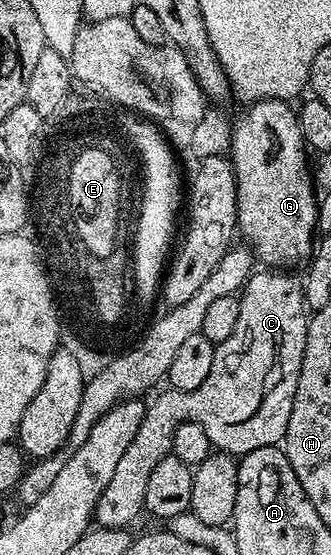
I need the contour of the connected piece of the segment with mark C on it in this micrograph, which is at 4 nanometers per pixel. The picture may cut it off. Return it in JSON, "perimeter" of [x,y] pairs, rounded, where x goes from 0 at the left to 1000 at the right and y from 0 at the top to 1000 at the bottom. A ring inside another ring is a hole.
{"perimeter":[[[855,485],[782,486],[773,486],[728,519],[728,564],[716,571],[716,586],[704,600],[680,607],[680,614],[656,620],[644,636],[644,659],[631,663],[631,679],[619,679],[619,688],[595,694],[595,701],[568,705],[495,701],[456,728],[441,728],[432,757],[414,773],[414,787],[390,795],[378,823],[366,823],[329,874],[317,874],[317,888],[305,888],[287,912],[281,935],[296,948],[384,953],[420,926],[435,926],[432,905],[438,881],[450,874],[450,852],[462,852],[462,843],[483,834],[486,823],[517,818],[523,780],[535,780],[535,766],[607,766],[647,811],[680,813],[713,823],[749,820],[764,809],[852,800],[855,782],[873,766],[873,744],[885,744],[885,715],[897,708],[897,679],[909,672],[909,650],[921,636],[934,568],[921,559],[915,519],[894,497],[888,503],[885,497],[867,495],[879,492]]]}

